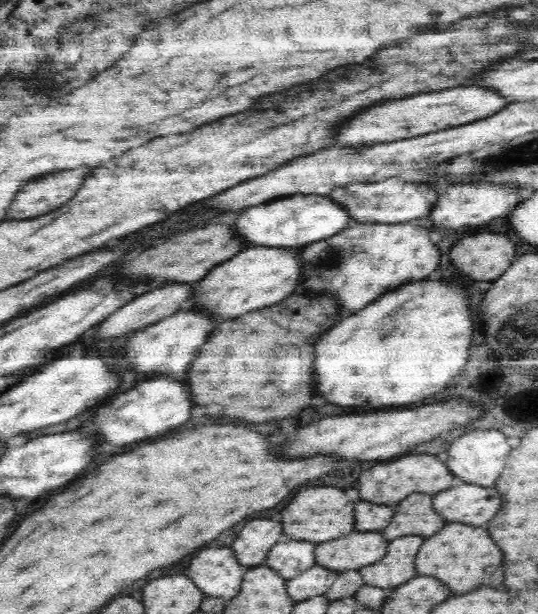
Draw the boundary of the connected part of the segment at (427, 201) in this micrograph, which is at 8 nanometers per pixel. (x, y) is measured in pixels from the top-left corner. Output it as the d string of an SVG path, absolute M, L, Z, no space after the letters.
M389 177L383 181L373 183L349 183L343 187L337 187L329 193L329 198L341 204L347 215L353 222L377 222L377 223L407 223L411 219L427 217L431 213L431 207L437 203L437 191L431 184L415 184L403 182L395 177Z

